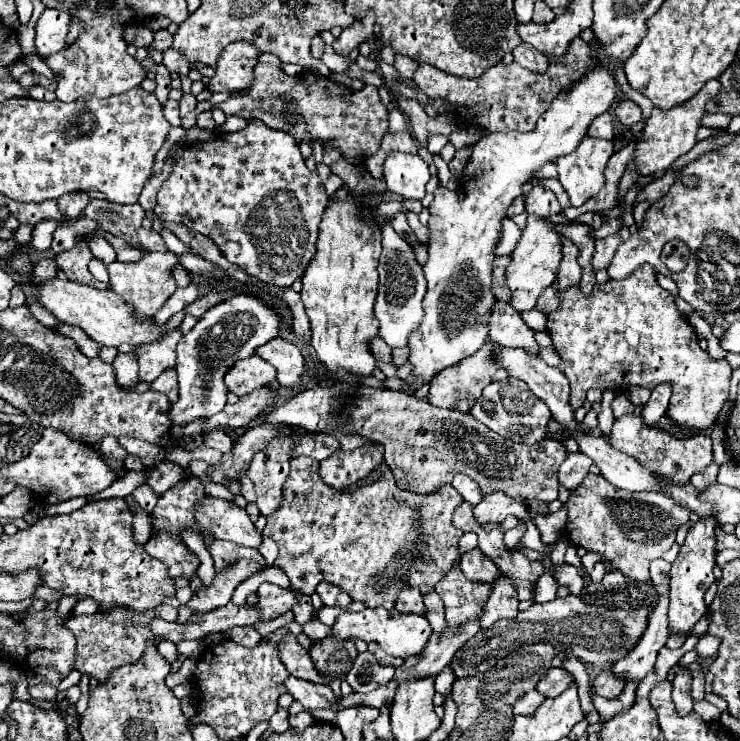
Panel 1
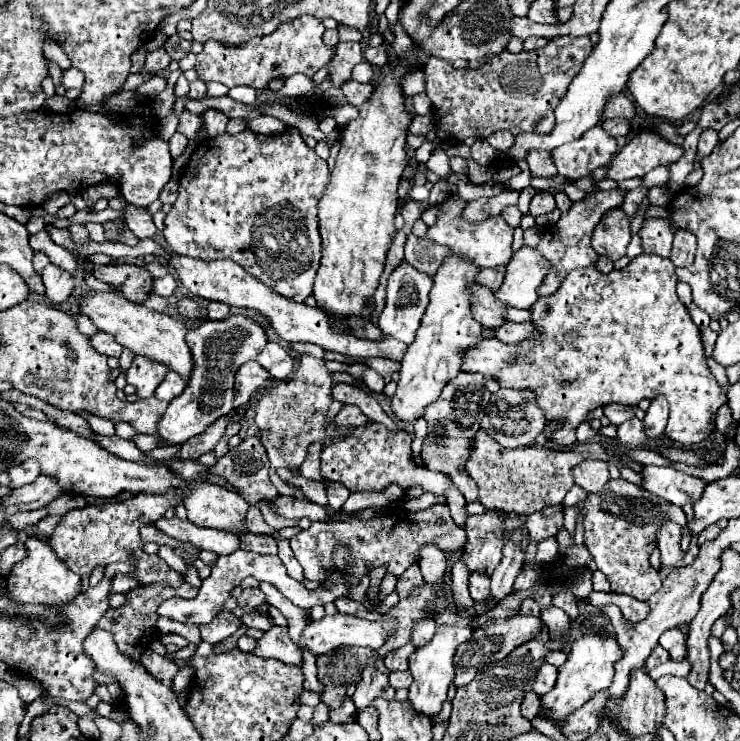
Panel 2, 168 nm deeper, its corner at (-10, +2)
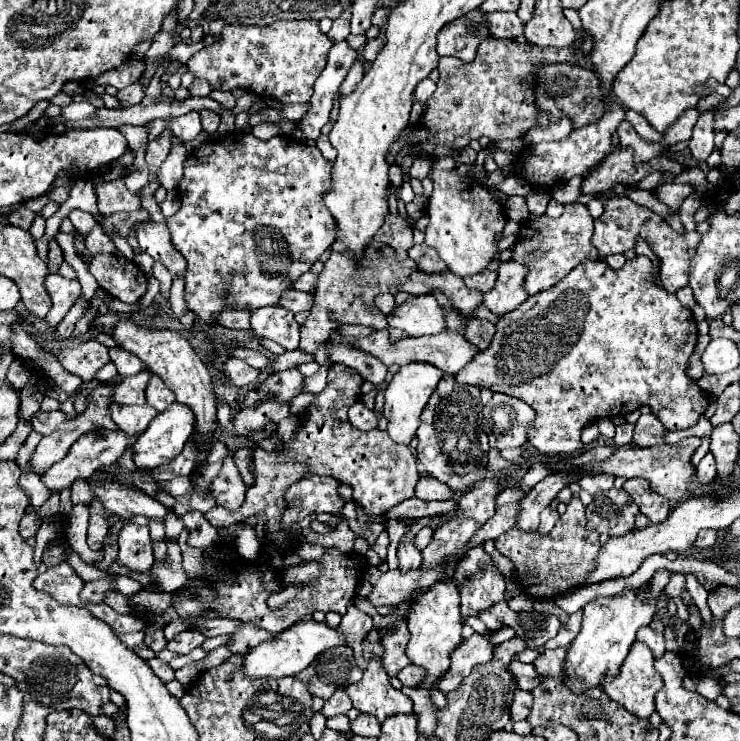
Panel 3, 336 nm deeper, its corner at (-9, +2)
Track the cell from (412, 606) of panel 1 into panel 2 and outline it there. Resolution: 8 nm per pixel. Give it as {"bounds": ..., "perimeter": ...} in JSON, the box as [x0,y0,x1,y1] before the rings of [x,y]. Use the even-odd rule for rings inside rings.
{"bounds":[396,564,424,600],"perimeter":[[[414,564],[414,566],[410,566],[410,568],[402,574],[402,578],[398,580],[396,592],[398,592],[398,596],[404,600],[404,598],[408,598],[408,594],[410,594],[416,586],[422,586],[422,584],[424,584],[424,578],[422,578],[422,574],[420,574],[420,568]]]}

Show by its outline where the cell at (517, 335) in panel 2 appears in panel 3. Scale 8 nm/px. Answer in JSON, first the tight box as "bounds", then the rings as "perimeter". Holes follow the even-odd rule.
{"bounds":[463,318,495,350],"perimeter":[[[469,318],[463,332],[463,336],[467,336],[467,342],[479,346],[479,350],[485,350],[491,344],[493,334],[495,334],[495,324],[481,318]]]}

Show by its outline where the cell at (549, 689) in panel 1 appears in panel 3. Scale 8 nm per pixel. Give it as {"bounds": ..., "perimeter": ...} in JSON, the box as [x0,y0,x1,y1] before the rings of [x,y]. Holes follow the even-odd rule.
{"bounds":[511,662,539,690],"perimeter":[[[511,662],[511,674],[515,674],[517,688],[521,688],[521,690],[533,690],[535,686],[539,686],[539,678],[537,678],[533,664]]]}

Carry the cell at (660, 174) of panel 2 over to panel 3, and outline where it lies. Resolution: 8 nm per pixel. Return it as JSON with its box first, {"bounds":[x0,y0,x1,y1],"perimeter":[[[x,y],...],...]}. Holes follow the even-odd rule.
{"bounds":[511,204,599,294],"perimeter":[[[567,204],[559,218],[539,216],[521,222],[517,240],[513,244],[511,260],[517,260],[523,266],[527,266],[525,276],[527,294],[537,294],[555,286],[563,276],[567,276],[571,268],[575,268],[585,260],[599,260],[599,254],[591,244],[591,234],[593,234],[593,218],[587,206],[581,204]]]}

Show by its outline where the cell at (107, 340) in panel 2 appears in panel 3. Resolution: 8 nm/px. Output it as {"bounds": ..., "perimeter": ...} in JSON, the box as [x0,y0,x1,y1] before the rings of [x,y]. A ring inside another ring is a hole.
{"bounds":[109,346,147,376],"perimeter":[[[119,346],[109,348],[109,356],[111,356],[111,362],[117,366],[117,372],[123,376],[133,376],[133,374],[139,374],[141,370],[147,370],[147,366],[143,366],[143,362],[135,354]]]}

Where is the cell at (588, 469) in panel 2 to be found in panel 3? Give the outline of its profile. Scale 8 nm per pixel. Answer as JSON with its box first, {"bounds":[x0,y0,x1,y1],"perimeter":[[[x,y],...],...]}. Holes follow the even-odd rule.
{"bounds":[577,474,615,496],"perimeter":[[[597,474],[597,476],[583,476],[577,484],[587,490],[591,496],[599,494],[599,492],[605,492],[605,490],[611,490],[613,488],[613,480],[615,476],[613,474]]]}

